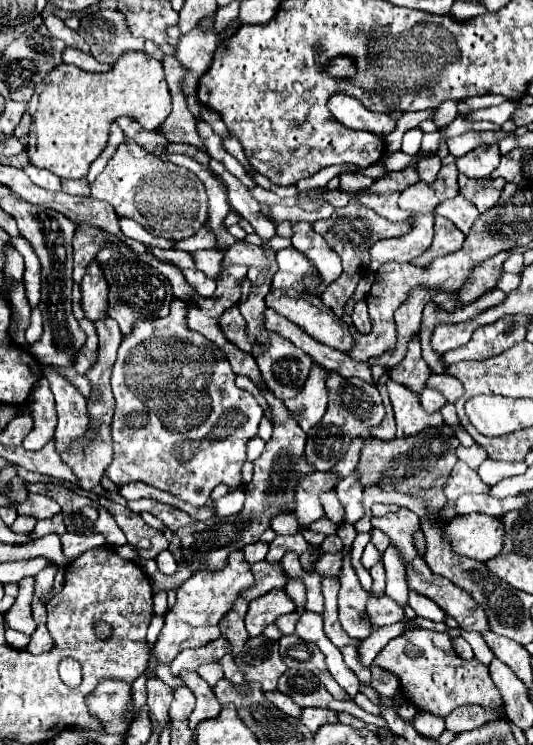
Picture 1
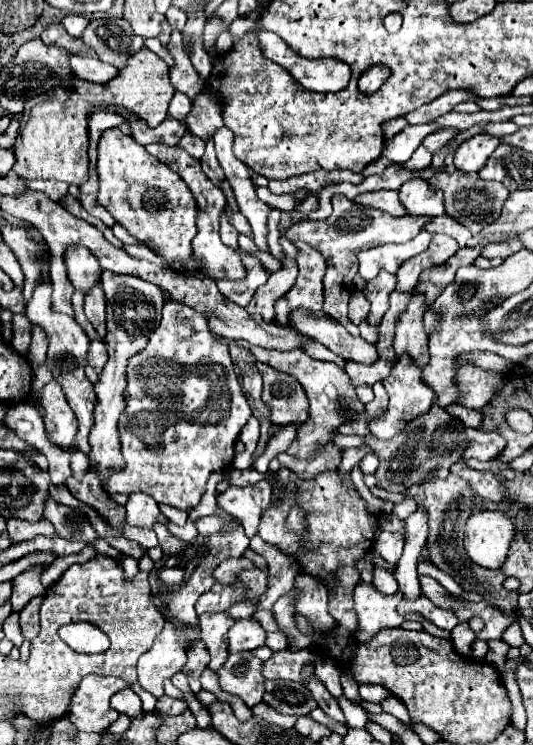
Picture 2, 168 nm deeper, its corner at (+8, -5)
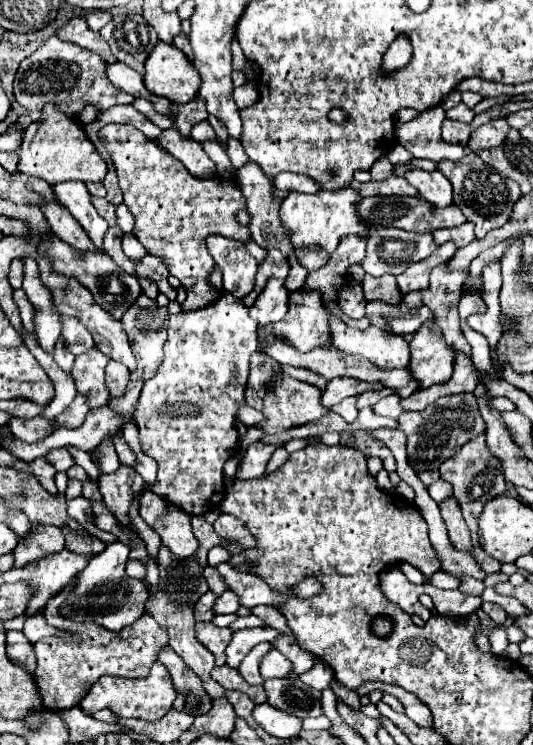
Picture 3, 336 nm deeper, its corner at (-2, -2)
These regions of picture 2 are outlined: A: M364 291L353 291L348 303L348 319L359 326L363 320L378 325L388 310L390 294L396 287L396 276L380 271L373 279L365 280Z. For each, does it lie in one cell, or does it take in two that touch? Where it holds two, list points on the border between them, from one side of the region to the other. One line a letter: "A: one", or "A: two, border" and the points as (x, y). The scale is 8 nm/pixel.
A: two, border (363, 292), (369, 306), (367, 319)

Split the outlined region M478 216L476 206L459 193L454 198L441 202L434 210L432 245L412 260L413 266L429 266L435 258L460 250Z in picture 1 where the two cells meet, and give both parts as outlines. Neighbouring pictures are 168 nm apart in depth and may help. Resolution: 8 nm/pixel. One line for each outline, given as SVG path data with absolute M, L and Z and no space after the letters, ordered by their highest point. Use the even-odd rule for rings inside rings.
M459 193L454 198L441 202L435 208L434 214L447 218L449 222L452 222L465 235L469 234L472 225L479 216L476 206L472 205L472 202Z
M434 214L432 245L421 256L412 260L413 266L429 266L435 258L456 253L465 242L466 235L447 218Z

